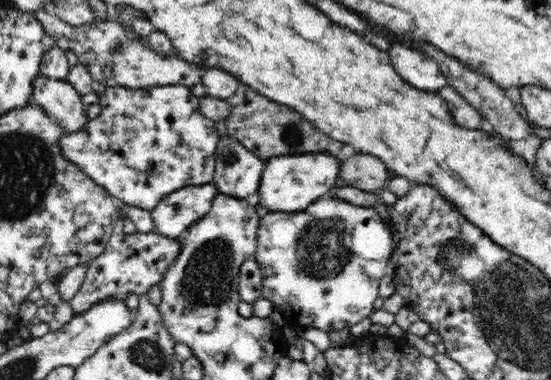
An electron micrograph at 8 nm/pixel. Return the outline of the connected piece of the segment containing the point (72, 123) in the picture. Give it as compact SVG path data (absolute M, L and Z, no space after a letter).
M40 72L32 80L29 102L41 106L68 133L77 131L88 120L79 92L67 81L46 78Z

